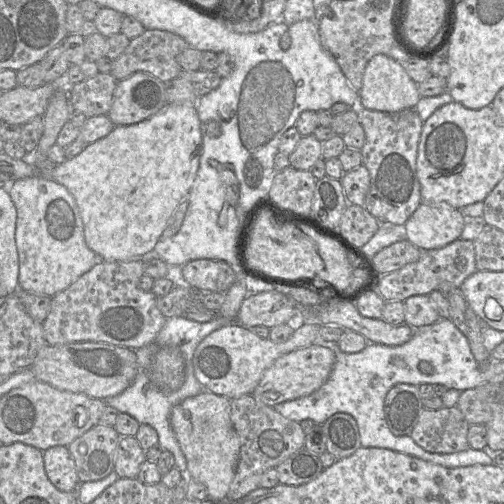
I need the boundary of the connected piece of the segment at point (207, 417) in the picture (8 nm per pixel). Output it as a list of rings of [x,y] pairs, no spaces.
[[[208,390],[174,406],[170,424],[187,462],[190,477],[205,485],[208,499],[224,500],[240,457],[240,440],[233,427],[231,400]]]

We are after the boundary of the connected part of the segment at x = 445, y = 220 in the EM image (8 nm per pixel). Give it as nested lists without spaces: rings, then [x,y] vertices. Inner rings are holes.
[[[422,202],[405,223],[406,239],[421,251],[440,249],[460,239],[466,218],[460,210]]]

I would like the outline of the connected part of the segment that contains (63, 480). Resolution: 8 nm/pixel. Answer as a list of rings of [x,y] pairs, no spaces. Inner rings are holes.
[[[53,446],[43,452],[44,467],[50,482],[60,491],[73,492],[79,486],[75,461],[68,447]]]

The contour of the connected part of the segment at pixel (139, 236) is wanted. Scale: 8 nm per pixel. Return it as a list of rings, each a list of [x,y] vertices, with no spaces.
[[[167,104],[156,114],[139,123],[115,126],[107,136],[88,144],[81,153],[58,164],[50,175],[44,177],[63,185],[75,199],[83,223],[85,243],[100,261],[140,261],[142,255],[154,249],[174,210],[181,200],[188,196],[199,168],[201,149],[201,124],[195,104]]]

